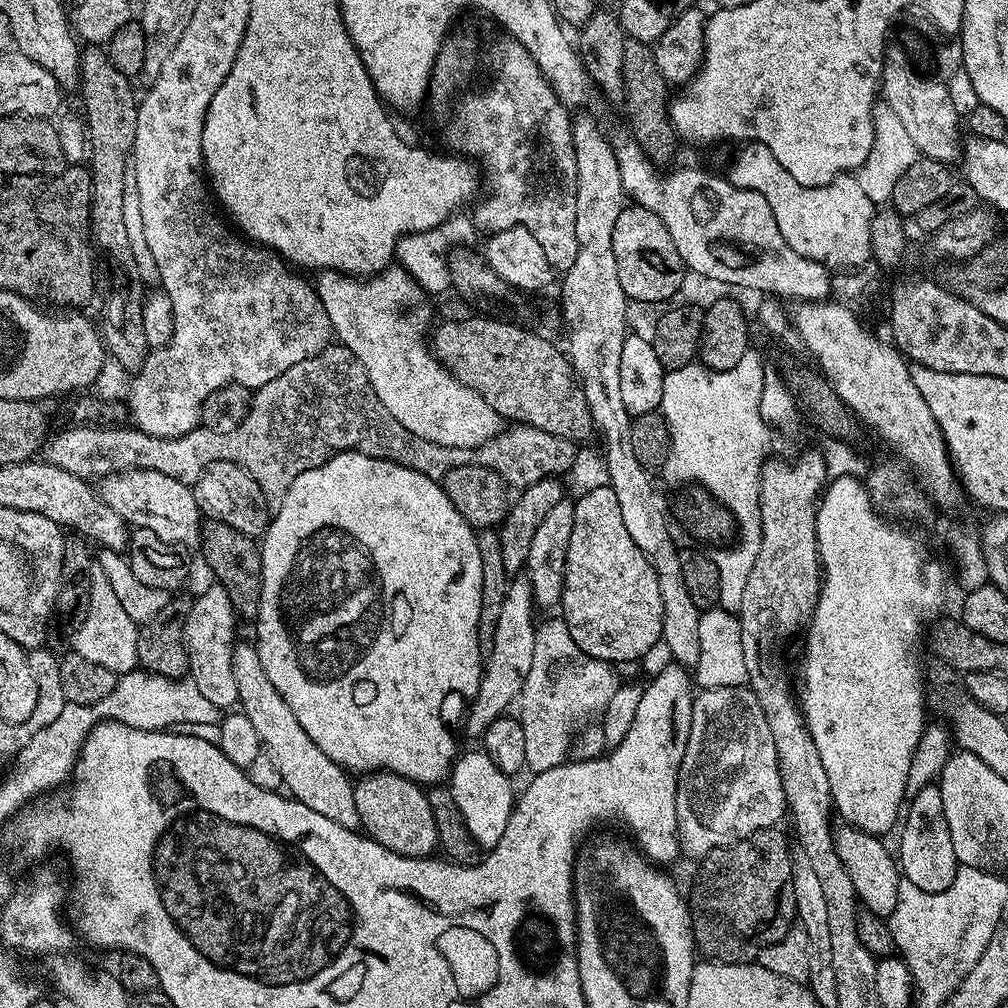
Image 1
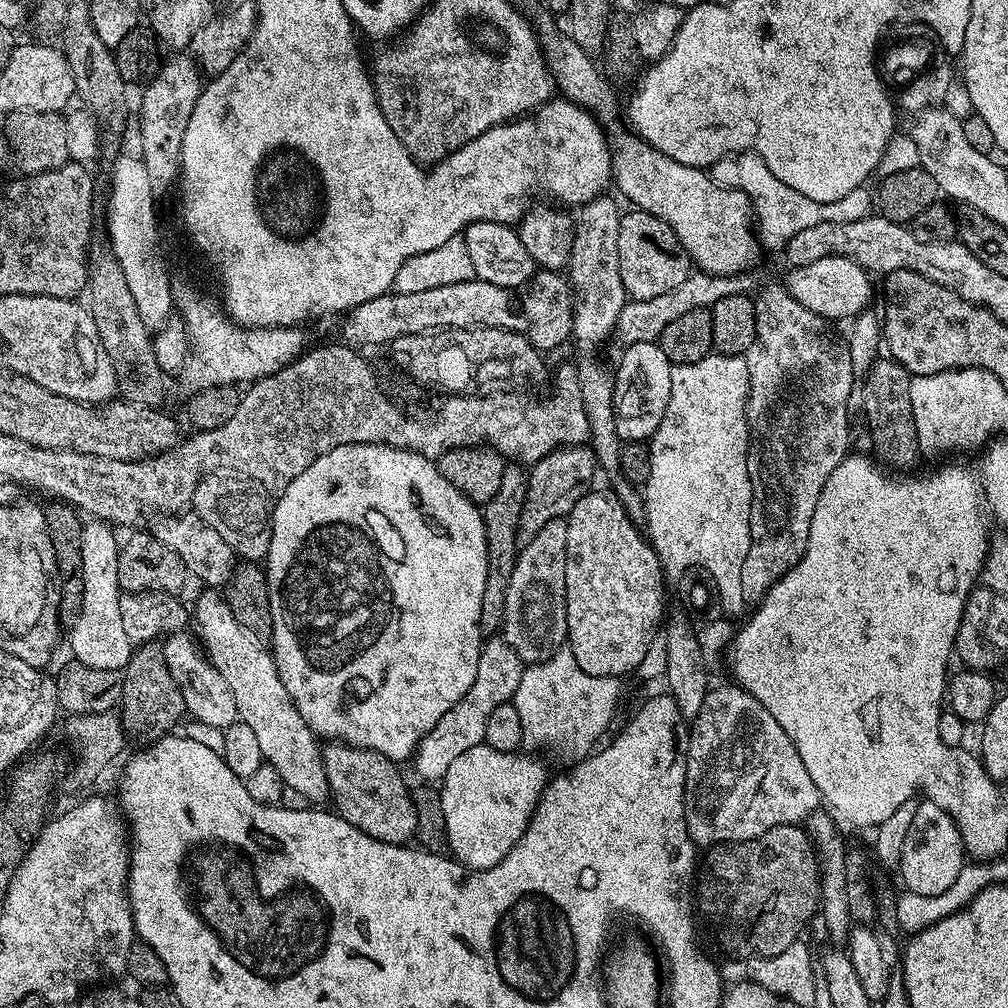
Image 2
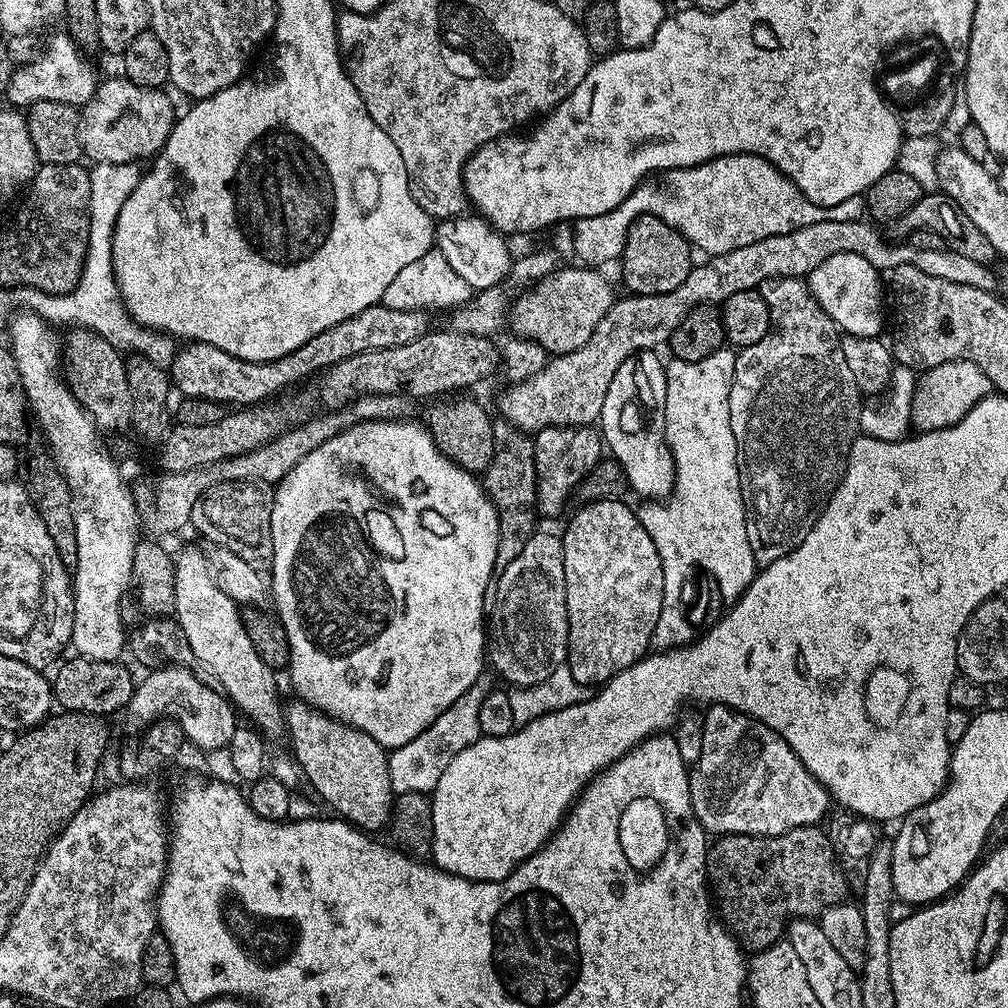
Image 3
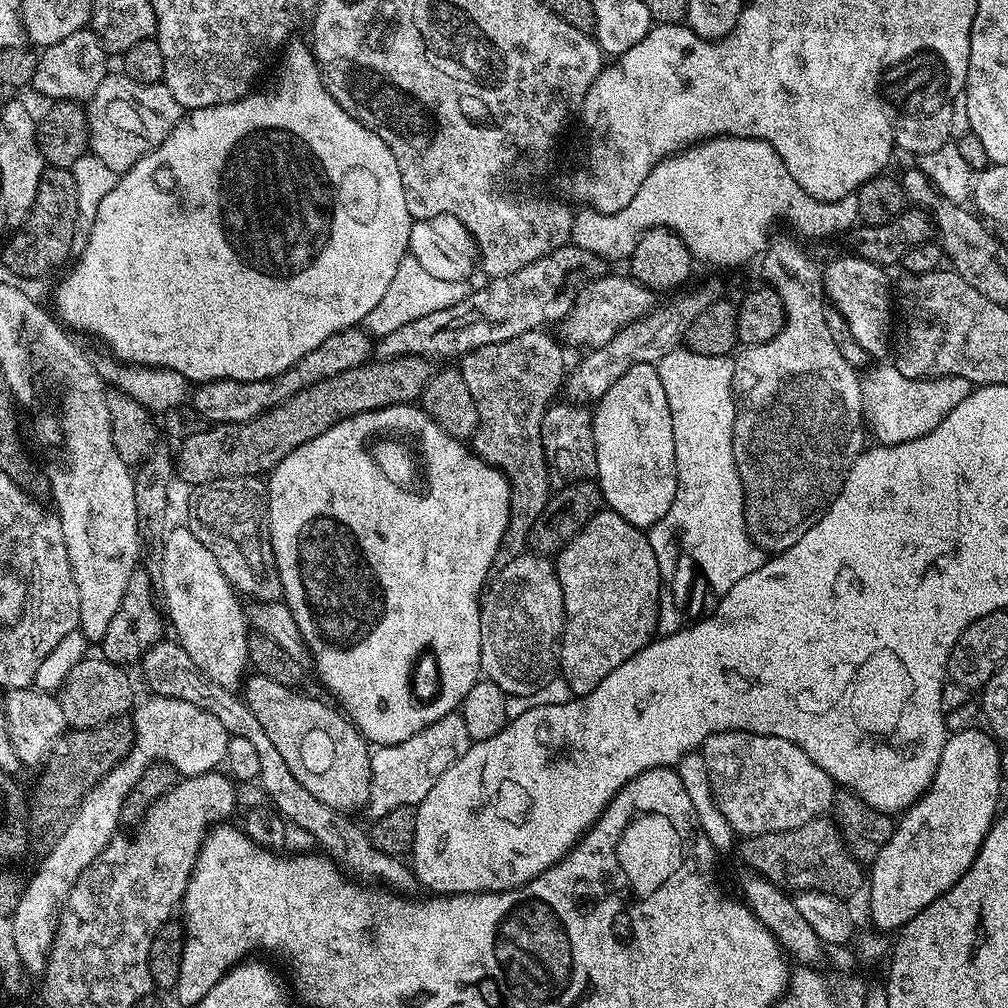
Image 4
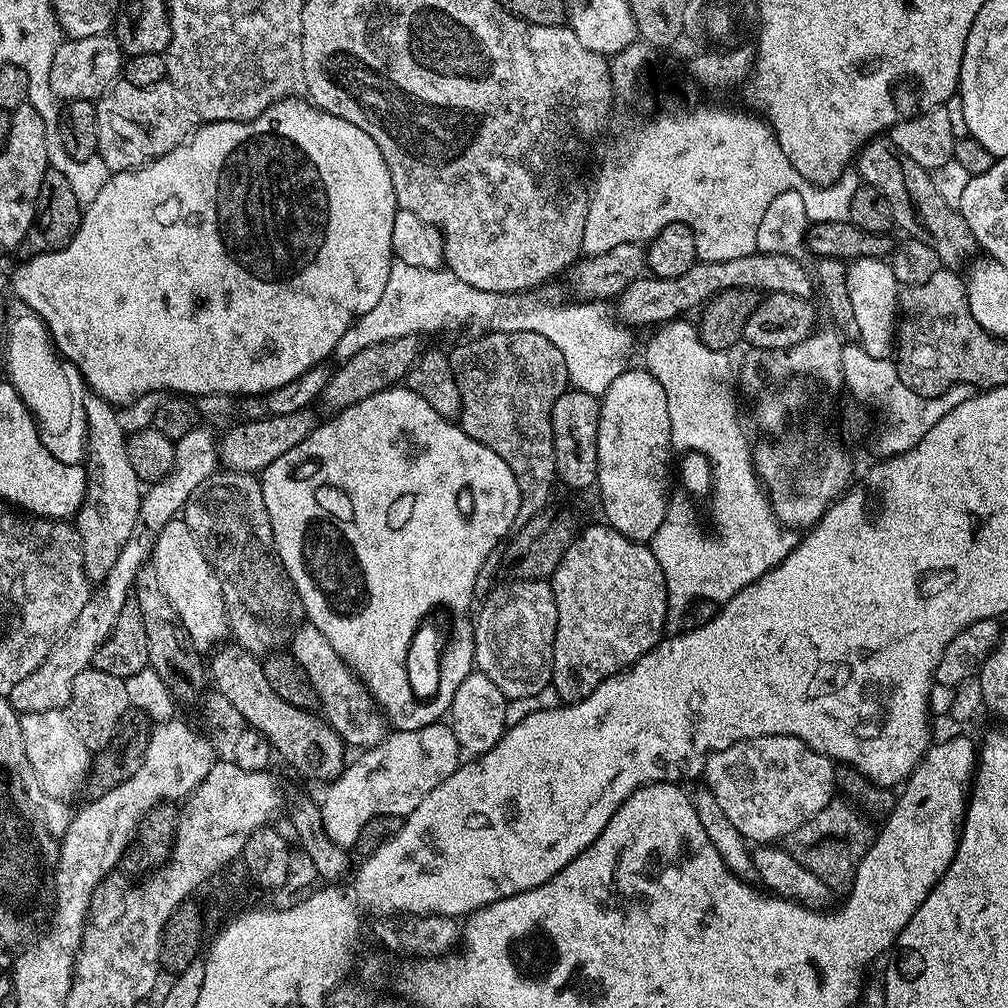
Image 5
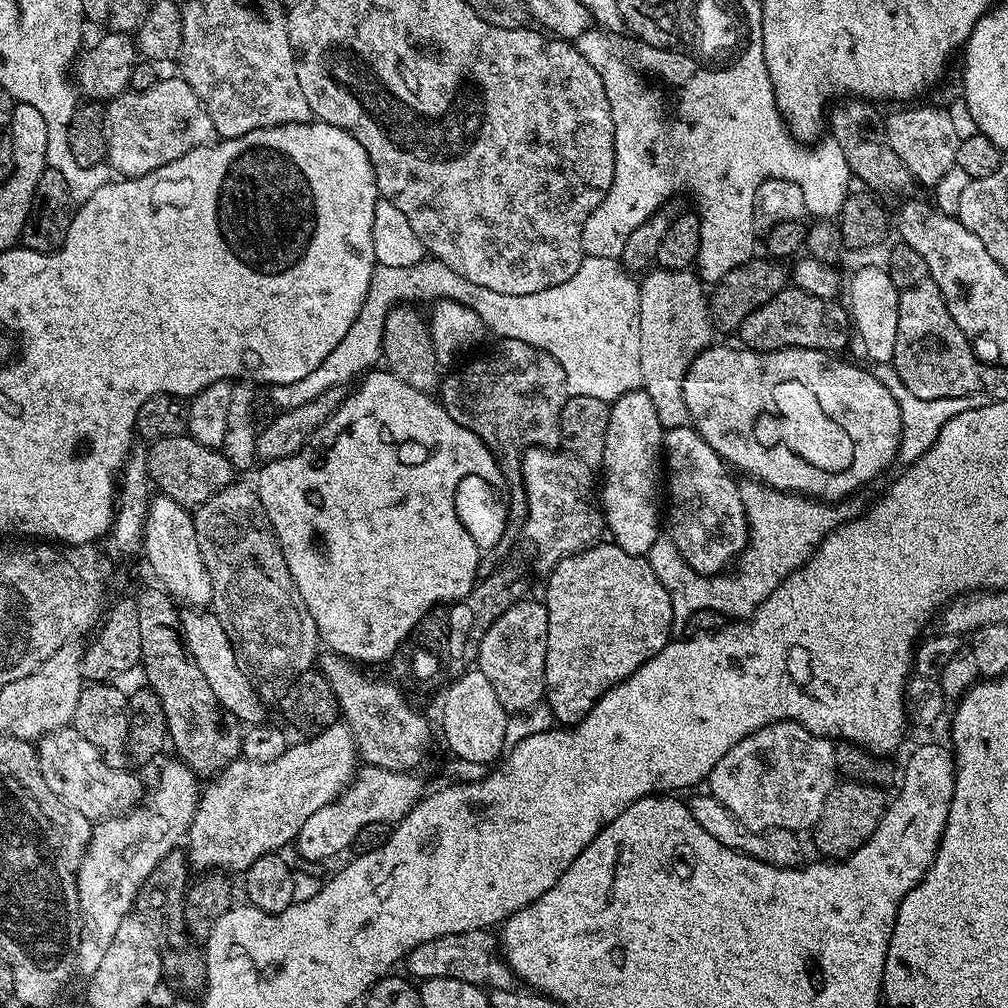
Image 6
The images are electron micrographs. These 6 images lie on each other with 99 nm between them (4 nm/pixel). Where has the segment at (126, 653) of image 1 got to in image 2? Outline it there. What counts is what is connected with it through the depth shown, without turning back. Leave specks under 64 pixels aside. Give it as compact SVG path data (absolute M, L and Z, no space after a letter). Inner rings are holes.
M92 522L85 527L82 534L82 610L78 622L70 629L72 652L75 663L94 666L97 670L121 671L130 662L134 645L126 638L122 626L120 593L118 582L118 554L121 541L111 532L113 529L104 522Z

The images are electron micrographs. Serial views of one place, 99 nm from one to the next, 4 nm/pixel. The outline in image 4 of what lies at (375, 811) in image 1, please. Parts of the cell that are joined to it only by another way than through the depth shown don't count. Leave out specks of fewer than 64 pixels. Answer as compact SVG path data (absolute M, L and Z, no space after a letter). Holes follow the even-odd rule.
M259 674L247 677L242 699L250 706L250 710L254 710L254 718L258 718L258 723L262 725L262 730L266 730L270 742L274 742L275 748L282 753L286 766L290 766L290 774L294 774L294 778L298 778L298 782L302 782L302 786L306 786L306 790L310 790L310 794L318 798L318 802L330 806L335 812L345 814L354 814L352 812L359 808L361 811L367 805L372 781L370 762L373 749L343 711L337 710L331 703L323 704L322 701L307 696L304 690L287 688L282 686L282 682L274 682Z

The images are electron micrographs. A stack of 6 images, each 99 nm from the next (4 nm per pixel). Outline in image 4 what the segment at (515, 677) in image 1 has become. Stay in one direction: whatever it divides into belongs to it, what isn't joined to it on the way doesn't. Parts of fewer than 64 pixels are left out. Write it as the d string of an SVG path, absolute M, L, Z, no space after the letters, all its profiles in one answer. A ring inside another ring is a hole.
M459 711L446 714L438 718L426 730L414 734L414 738L406 738L406 742L397 744L385 744L377 747L372 754L370 762L370 798L366 805L369 817L375 818L382 814L390 814L390 810L399 808L412 808L420 804L426 794L430 794L434 782L446 774L446 770L474 742L470 734L466 734L466 722L460 716Z

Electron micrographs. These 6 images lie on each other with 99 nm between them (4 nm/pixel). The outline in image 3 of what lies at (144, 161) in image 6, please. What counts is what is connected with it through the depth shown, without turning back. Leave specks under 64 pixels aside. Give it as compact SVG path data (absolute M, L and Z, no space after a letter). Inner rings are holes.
M123 78L108 80L105 84L103 81L90 102L79 109L78 138L81 153L97 164L135 164L155 157L168 141L168 135L178 116L166 93L159 88L143 88Z

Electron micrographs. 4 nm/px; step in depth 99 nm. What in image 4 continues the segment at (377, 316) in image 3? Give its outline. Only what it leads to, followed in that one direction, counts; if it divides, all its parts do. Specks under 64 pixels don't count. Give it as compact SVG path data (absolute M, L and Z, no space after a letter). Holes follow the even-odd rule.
M363 327L347 328L338 334L330 334L330 338L326 338L326 342L322 342L322 346L318 346L318 350L310 350L310 354L298 358L298 362L294 362L294 366L290 366L290 370L286 370L282 374L278 374L274 378L266 378L258 382L238 382L237 380L212 380L209 384L201 384L191 393L190 404L196 409L196 412L209 425L213 424L241 424L242 422L250 422L254 418L261 416L263 412L269 412L271 408L276 408L282 402L286 402L290 398L294 398L296 394L302 394L302 390L306 390L310 386L314 386L316 382L322 382L328 378L334 378L334 374L342 374L346 370L358 367L359 364L367 364L374 354L374 340L371 335Z

